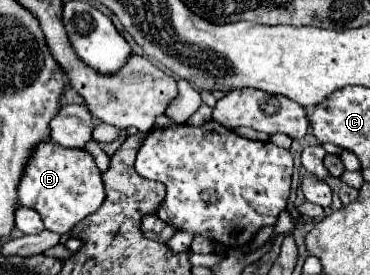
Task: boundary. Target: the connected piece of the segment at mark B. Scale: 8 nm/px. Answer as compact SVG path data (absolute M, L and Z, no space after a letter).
M43 142L35 148L29 162L19 184L19 206L33 206L47 230L67 234L77 222L101 206L105 198L101 172L87 150L67 150L55 142Z

